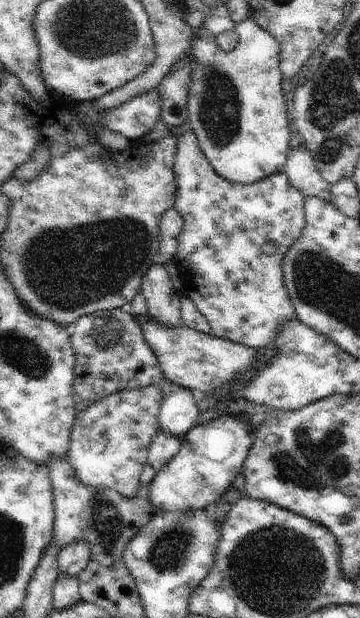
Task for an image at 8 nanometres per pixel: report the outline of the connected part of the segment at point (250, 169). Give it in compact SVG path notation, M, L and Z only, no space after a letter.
M251 19L243 22L239 35L237 46L226 53L215 44L216 36L211 32L201 33L198 28L193 30L191 48L196 65L191 75L190 92L187 95L187 124L197 137L199 148L213 170L225 180L248 185L263 180L263 177L274 172L284 170L290 150L291 130L287 123L285 100L281 90L284 76L279 68L279 44Z

